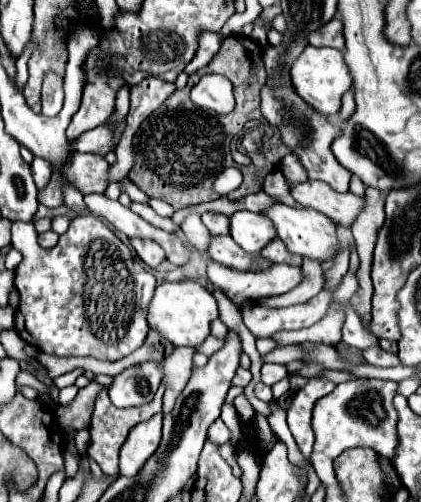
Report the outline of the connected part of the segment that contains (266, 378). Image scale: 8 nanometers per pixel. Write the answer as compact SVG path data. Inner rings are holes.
M264 364L262 366L262 382L268 386L276 384L278 380L282 380L286 376L288 376L288 370L284 364Z

